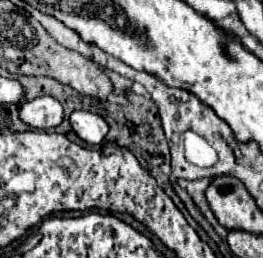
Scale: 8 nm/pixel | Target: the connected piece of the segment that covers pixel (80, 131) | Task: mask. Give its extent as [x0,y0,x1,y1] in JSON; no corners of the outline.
[70,110,110,144]

